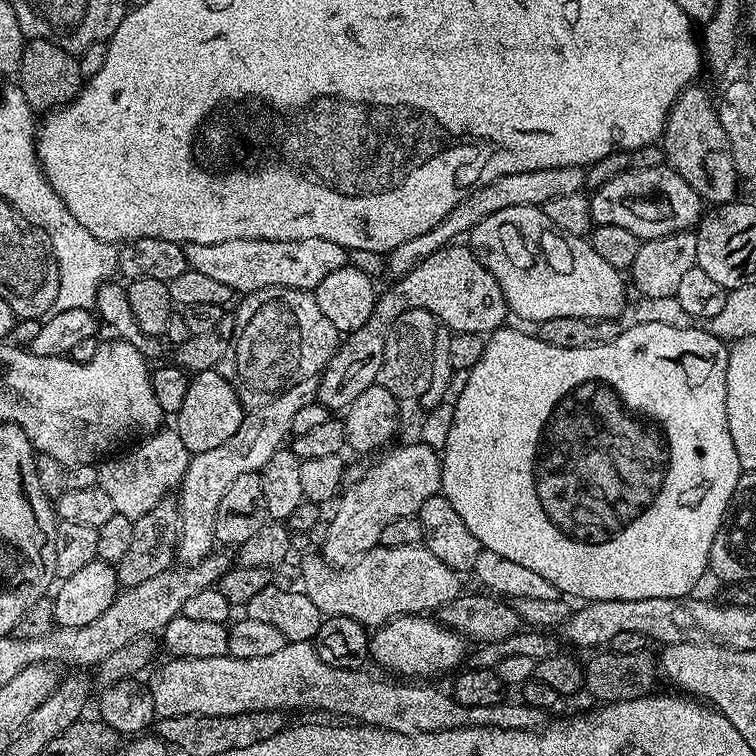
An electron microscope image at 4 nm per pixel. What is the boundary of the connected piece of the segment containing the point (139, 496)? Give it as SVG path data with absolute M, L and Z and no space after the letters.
M164 426L159 432L143 437L135 446L105 459L98 468L98 487L106 490L108 497L113 500L117 516L136 521L164 501L171 493L168 492L171 488L172 491L179 489L188 469L189 459L190 453L186 446L182 446L180 435L171 427Z

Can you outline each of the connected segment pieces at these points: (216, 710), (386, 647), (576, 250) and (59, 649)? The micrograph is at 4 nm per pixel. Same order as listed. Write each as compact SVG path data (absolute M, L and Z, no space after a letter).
M307 640L286 642L282 650L269 654L267 658L168 658L165 664L150 679L150 691L154 698L154 710L157 717L176 715L238 715L243 712L278 711L288 708L321 708L324 712L337 712L340 716L349 716L349 721L370 728L385 728L398 734L430 734L457 727L456 699L447 691L431 688L428 682L396 682L387 684L384 680L375 680L368 670L355 668L335 668L326 666L318 658L315 643Z
M428 614L395 616L389 624L375 629L368 641L371 663L376 663L388 672L397 672L400 678L432 678L428 676L444 676L452 671L455 673L465 663L466 641L459 631L452 629L451 632L446 625L432 619L436 618Z
M506 206L506 210L498 210L498 214L490 214L490 218L482 218L482 222L478 222L478 226L474 226L470 230L470 247L473 254L478 258L478 262L482 262L482 266L486 266L486 270L490 270L490 274L494 274L494 278L498 282L498 286L502 286L502 294L506 298L509 309L513 313L516 312L524 320L533 320L539 322L546 318L594 318L595 320L614 320L621 314L624 308L624 284L626 288L626 280L622 277L621 269L610 266L610 262L605 262L598 254L598 250L594 250L591 239L584 236L575 236L566 230L562 230L558 226L554 226L554 222L550 222L550 218L546 218L543 207L535 208L534 206Z
M213 550L196 564L173 566L162 574L154 574L146 582L133 588L124 588L117 595L115 602L102 614L102 618L94 618L90 626L77 628L53 627L40 640L35 641L34 648L41 661L51 662L57 666L73 664L73 669L84 670L100 665L114 650L121 649L128 642L134 642L140 636L152 636L163 633L165 626L174 617L181 615L186 606L186 598L198 594L198 590L213 587L234 566L233 557L224 552Z

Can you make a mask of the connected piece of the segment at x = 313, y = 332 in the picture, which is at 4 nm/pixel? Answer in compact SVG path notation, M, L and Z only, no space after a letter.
M263 288L247 293L241 300L240 309L234 312L234 339L218 370L234 386L240 403L251 410L261 408L298 382L319 377L342 336L334 322L322 314L311 291Z

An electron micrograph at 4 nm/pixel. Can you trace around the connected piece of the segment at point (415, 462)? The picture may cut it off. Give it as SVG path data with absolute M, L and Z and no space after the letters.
M419 442L396 447L385 451L381 460L359 480L349 483L335 501L336 513L327 521L328 533L322 545L322 555L329 564L343 566L365 556L380 544L382 530L394 518L417 515L422 502L440 492L441 453Z

